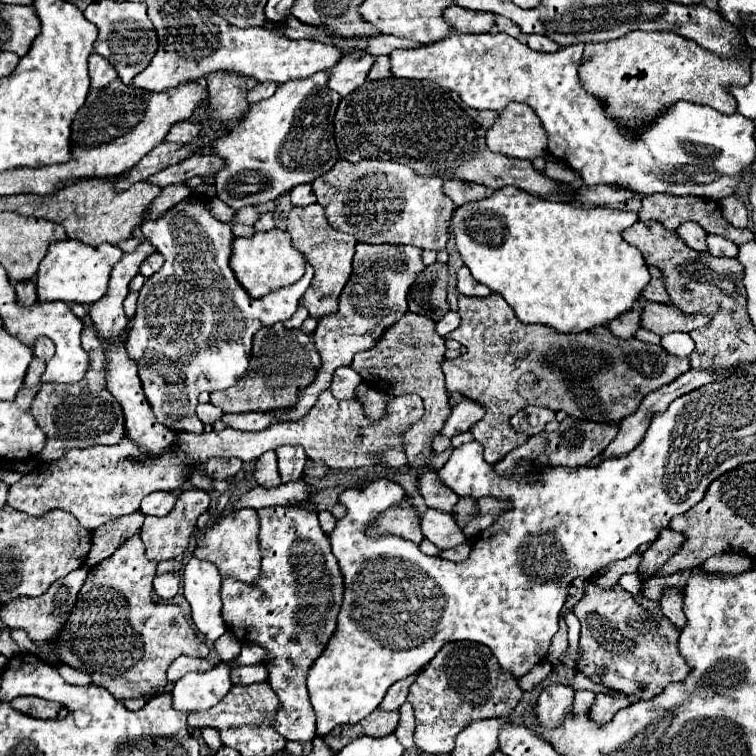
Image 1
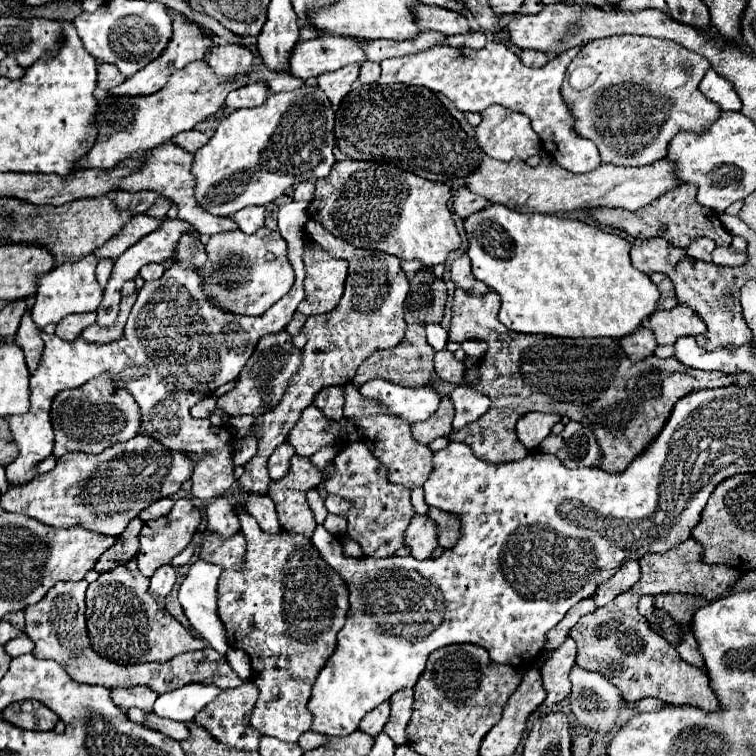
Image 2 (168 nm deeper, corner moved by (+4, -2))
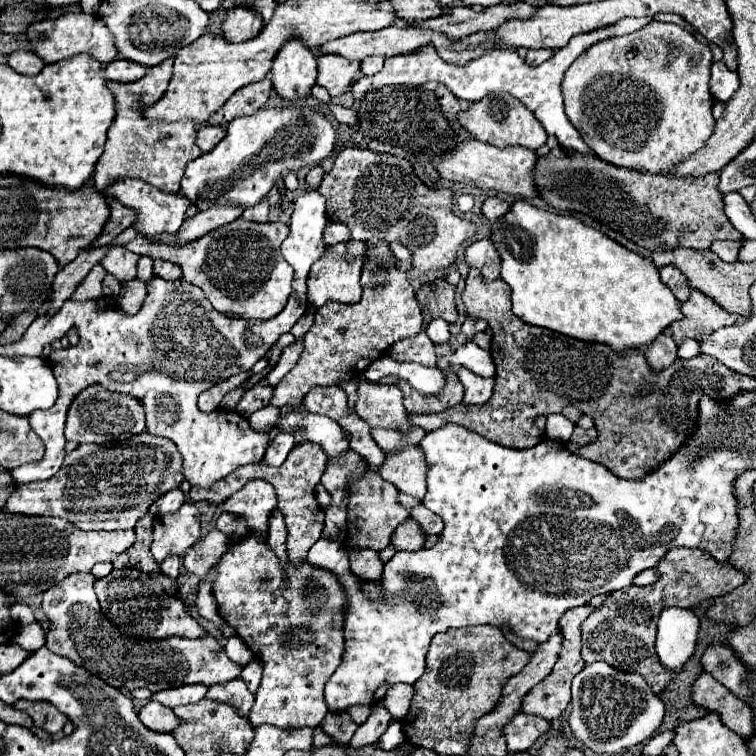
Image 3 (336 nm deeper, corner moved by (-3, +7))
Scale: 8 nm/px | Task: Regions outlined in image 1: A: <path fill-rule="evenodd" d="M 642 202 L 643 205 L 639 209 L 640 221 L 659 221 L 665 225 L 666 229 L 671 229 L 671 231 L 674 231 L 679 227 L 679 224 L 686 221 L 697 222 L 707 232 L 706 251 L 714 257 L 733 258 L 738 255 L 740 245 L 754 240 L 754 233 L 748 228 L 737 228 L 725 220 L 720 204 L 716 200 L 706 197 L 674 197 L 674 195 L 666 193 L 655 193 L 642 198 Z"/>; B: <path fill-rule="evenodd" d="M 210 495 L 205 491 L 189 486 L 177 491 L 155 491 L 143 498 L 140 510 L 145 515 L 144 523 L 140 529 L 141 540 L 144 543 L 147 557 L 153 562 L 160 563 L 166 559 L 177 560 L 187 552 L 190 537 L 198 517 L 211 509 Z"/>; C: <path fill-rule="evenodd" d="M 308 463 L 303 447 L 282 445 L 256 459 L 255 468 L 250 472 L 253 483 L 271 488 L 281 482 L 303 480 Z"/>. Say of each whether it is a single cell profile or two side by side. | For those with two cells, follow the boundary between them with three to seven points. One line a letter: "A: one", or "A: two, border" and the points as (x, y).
A: two, border (707, 234), (713, 233), (724, 236), (738, 246)
B: two, border (178, 493), (170, 511), (162, 516), (145, 516)
C: two, border (276, 450), (277, 468), (282, 481)

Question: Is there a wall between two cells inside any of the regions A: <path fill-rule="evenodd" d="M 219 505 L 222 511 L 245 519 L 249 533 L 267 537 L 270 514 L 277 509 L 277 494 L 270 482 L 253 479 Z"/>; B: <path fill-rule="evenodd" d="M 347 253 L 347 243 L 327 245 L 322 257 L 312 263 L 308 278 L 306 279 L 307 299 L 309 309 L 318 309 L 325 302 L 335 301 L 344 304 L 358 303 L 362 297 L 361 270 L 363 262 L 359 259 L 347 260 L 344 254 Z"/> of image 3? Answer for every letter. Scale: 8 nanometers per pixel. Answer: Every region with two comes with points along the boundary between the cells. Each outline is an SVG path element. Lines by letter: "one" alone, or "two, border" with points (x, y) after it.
A: one
B: one

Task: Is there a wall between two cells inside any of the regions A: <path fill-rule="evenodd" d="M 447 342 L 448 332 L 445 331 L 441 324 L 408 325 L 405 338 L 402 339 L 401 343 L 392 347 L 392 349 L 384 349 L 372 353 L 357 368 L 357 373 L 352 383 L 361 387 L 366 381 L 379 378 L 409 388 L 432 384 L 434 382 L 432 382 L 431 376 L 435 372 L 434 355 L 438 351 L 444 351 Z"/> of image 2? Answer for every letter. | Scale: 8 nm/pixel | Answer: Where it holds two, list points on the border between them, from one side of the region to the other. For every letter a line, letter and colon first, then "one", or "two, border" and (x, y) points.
A: two, border (424, 326), (426, 342), (435, 352)

